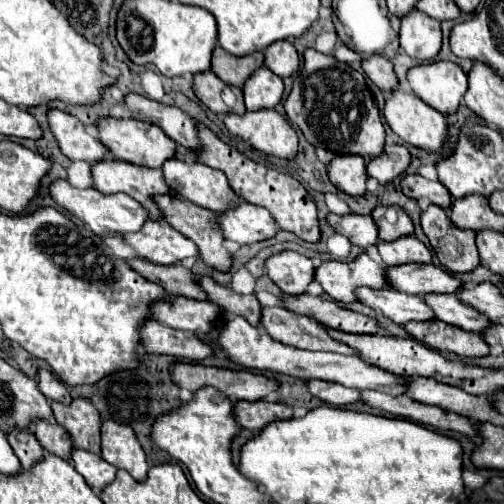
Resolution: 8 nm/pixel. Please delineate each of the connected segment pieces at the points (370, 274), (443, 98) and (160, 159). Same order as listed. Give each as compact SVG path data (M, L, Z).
M366 253L358 255L356 259L344 263L344 261L322 261L322 265L316 267L314 279L322 285L322 289L340 303L356 301L354 289L356 287L372 287L382 289L388 285L384 279L384 267L376 261L372 261Z
M448 61L412 67L408 71L408 83L426 105L442 115L452 115L458 111L468 87L466 73L456 63Z
M100 117L96 121L98 129L98 139L100 143L116 157L122 161L130 161L136 165L146 165L146 167L160 167L166 159L172 159L176 153L176 143L164 135L164 131L158 125L146 123L146 121L136 121L136 119L118 119L118 117Z

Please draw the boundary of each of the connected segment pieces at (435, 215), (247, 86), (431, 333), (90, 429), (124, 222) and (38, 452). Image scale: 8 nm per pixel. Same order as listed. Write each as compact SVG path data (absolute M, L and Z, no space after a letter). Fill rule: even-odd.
M430 205L422 213L422 229L434 247L436 257L448 271L468 273L480 267L476 233L452 225L442 207Z
M260 67L242 87L244 103L248 111L256 109L272 109L280 103L284 95L282 79L266 67Z
M408 321L404 329L420 343L430 345L436 351L454 353L460 357L484 357L488 355L488 345L480 339L478 333L468 333L456 329L444 321Z
M74 399L72 405L52 403L56 421L70 433L74 447L100 455L100 425L102 419L88 399Z
M64 179L52 181L48 185L48 193L56 201L56 205L60 205L64 211L68 211L74 217L78 217L80 221L84 221L96 235L102 233L104 229L108 229L112 233L132 233L132 231L138 231L142 227L142 223L146 221L144 207L136 199L132 199L132 197L128 197L124 193L106 195L106 193L100 193L98 189L94 189L94 187L76 189Z
M8 431L8 441L24 469L30 469L34 463L44 459L44 449L32 431Z

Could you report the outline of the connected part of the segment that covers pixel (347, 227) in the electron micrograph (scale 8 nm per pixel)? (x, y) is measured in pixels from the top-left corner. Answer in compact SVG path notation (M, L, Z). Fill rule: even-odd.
M328 213L326 221L330 223L330 227L336 233L344 235L352 245L368 247L370 243L378 243L376 223L368 215L358 215L358 213L336 215L336 213Z

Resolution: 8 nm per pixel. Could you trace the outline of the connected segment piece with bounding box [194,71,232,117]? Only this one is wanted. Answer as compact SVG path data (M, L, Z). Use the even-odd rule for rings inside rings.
M212 71L194 75L194 91L198 95L198 99L216 115L226 115L232 113L232 109L222 101L222 89L226 87L224 81L220 81L220 77L216 77Z

